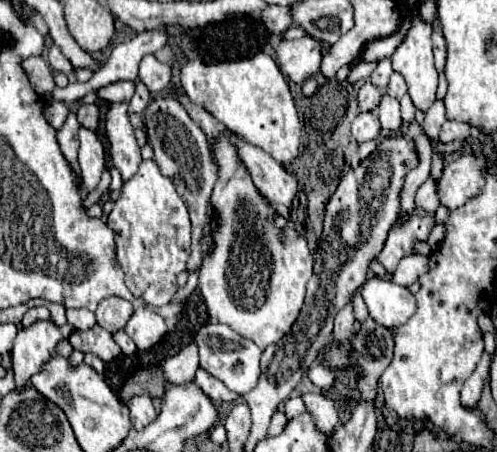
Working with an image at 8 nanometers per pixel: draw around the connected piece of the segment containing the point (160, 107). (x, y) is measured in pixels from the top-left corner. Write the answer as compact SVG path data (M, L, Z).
M153 98L149 106L145 108L145 130L149 136L149 142L155 152L155 162L159 164L161 172L173 180L177 186L179 196L185 200L191 216L191 256L187 260L187 272L195 272L201 266L201 232L205 228L207 220L207 206L211 190L217 182L217 166L211 156L211 148L207 142L207 136L203 130L189 118L185 108L175 98Z

